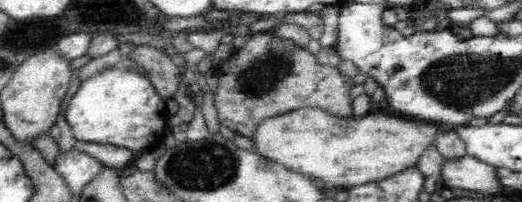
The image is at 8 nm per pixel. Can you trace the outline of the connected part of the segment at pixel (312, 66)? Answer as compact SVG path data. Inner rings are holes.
M272 31L249 35L247 45L235 49L229 61L221 65L219 83L214 95L221 126L243 137L253 137L253 131L265 121L265 117L285 114L300 108L317 108L329 111L337 117L351 117L349 89L354 81L347 83L335 67L325 67L317 63L315 55L307 46L297 46L290 40L283 40ZM285 87L285 93L279 89Z

